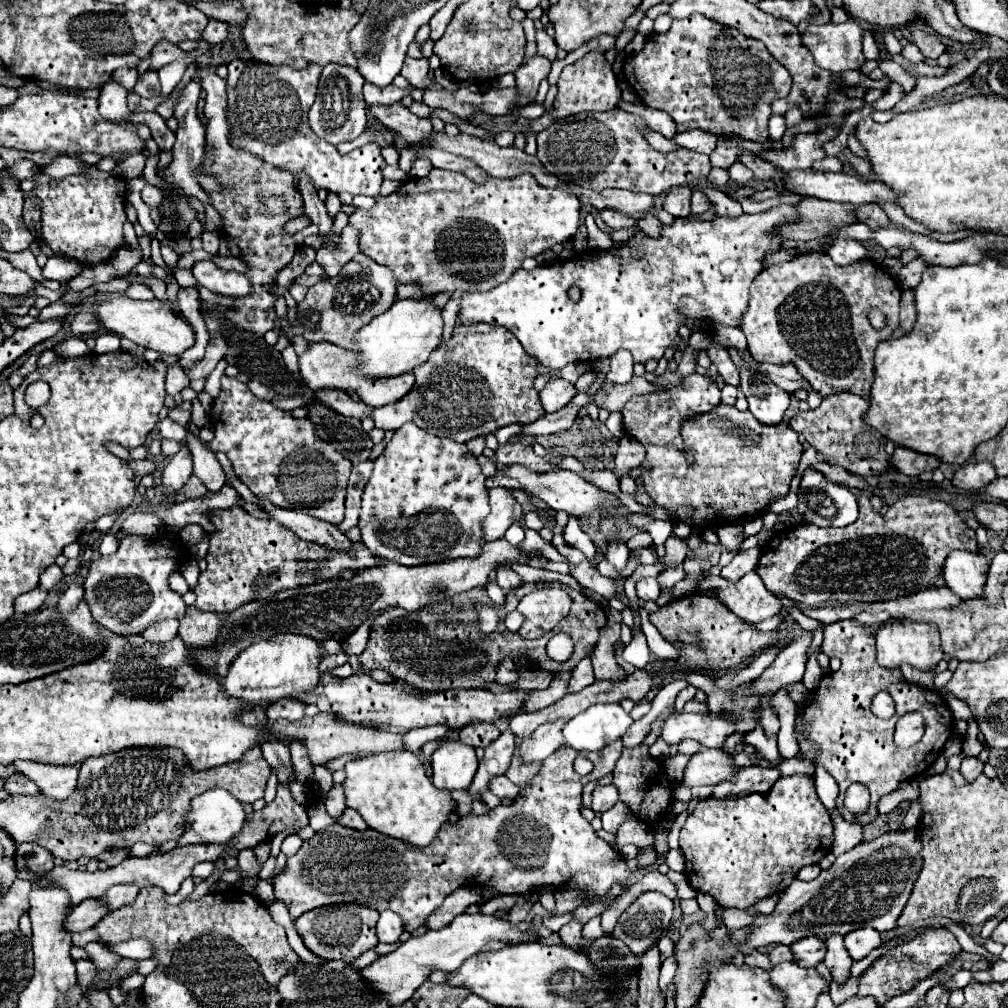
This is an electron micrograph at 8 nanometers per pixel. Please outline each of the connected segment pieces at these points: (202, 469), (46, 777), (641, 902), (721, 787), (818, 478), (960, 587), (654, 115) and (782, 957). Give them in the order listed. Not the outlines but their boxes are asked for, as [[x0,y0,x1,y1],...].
[[186,435,226,491],[14,761,80,799],[612,891,672,955],[714,767,780,797],[798,467,858,527],[944,551,990,599],[618,98,676,139],[768,945,794,965]]

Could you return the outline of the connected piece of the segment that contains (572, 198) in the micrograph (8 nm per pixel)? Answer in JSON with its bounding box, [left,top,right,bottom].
[348,169,580,295]

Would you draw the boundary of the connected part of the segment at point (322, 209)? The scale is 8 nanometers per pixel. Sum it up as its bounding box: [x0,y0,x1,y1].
[300,175,340,247]

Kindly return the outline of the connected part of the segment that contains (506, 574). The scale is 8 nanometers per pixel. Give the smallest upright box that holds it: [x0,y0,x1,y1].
[496,569,522,591]

